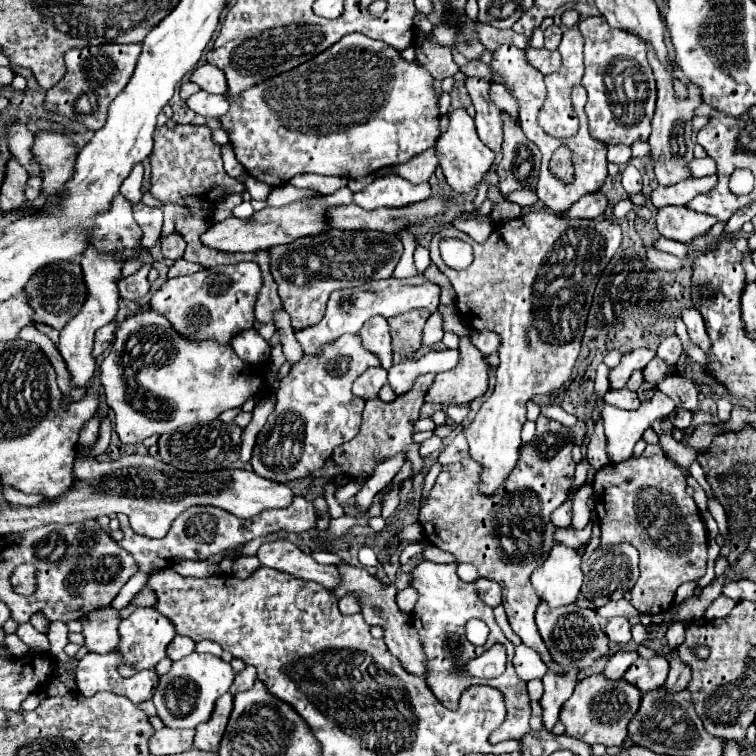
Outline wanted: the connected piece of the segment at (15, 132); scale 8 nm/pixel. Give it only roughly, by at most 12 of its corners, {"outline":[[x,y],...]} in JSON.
{"outline":[[18,120],[8,130],[8,148],[32,176],[40,176],[32,158],[32,132]]}

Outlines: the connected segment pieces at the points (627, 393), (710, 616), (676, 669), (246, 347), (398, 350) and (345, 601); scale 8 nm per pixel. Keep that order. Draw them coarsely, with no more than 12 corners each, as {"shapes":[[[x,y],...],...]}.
{"shapes":[[[627,387],[608,390],[604,400],[623,410],[636,410],[637,393]],[[718,596],[704,612],[706,620],[728,616],[734,600]],[[676,650],[670,660],[670,674],[664,684],[670,692],[688,686],[690,670],[680,662]],[[254,330],[238,332],[232,350],[248,362],[270,358],[270,344]],[[416,308],[388,320],[394,354],[412,358],[430,312]],[[354,594],[340,600],[340,612],[345,615],[360,612]]]}

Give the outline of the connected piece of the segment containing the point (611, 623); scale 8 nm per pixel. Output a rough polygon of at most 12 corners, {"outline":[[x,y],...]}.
{"outline":[[608,620],[604,632],[616,644],[628,644],[630,624]]}

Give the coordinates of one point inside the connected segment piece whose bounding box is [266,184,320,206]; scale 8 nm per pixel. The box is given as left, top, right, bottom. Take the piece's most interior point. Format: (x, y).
(285, 194)

